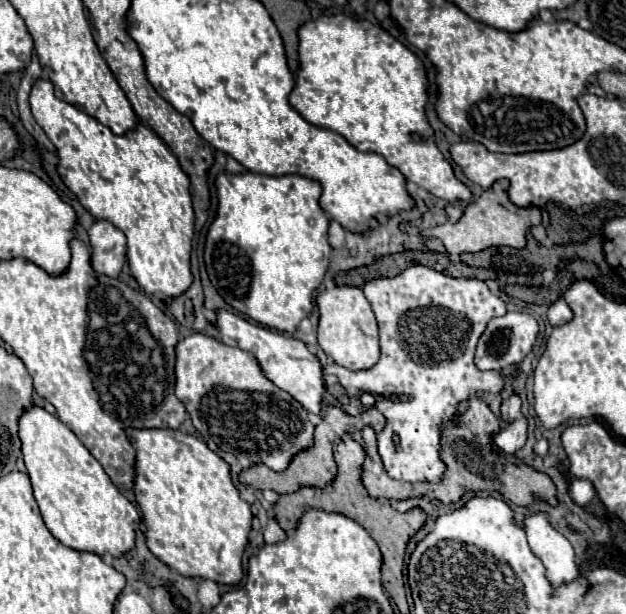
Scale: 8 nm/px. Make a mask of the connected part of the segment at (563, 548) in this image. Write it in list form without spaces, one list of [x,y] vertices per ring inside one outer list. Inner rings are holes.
[[[537,513],[527,517],[525,531],[533,553],[547,567],[547,577],[553,585],[563,585],[579,577],[571,543],[551,527],[547,515]]]

